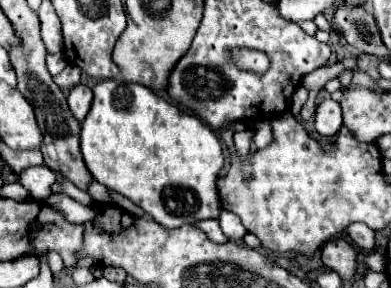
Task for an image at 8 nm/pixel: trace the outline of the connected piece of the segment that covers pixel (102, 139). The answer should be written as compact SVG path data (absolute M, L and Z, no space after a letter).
M108 79L94 87L90 113L82 121L82 155L88 171L98 183L128 197L148 215L152 215L154 221L168 229L204 219L218 219L224 209L216 185L218 173L224 167L218 135L198 117L182 113L176 105L170 105L166 99L158 97L140 83Z

